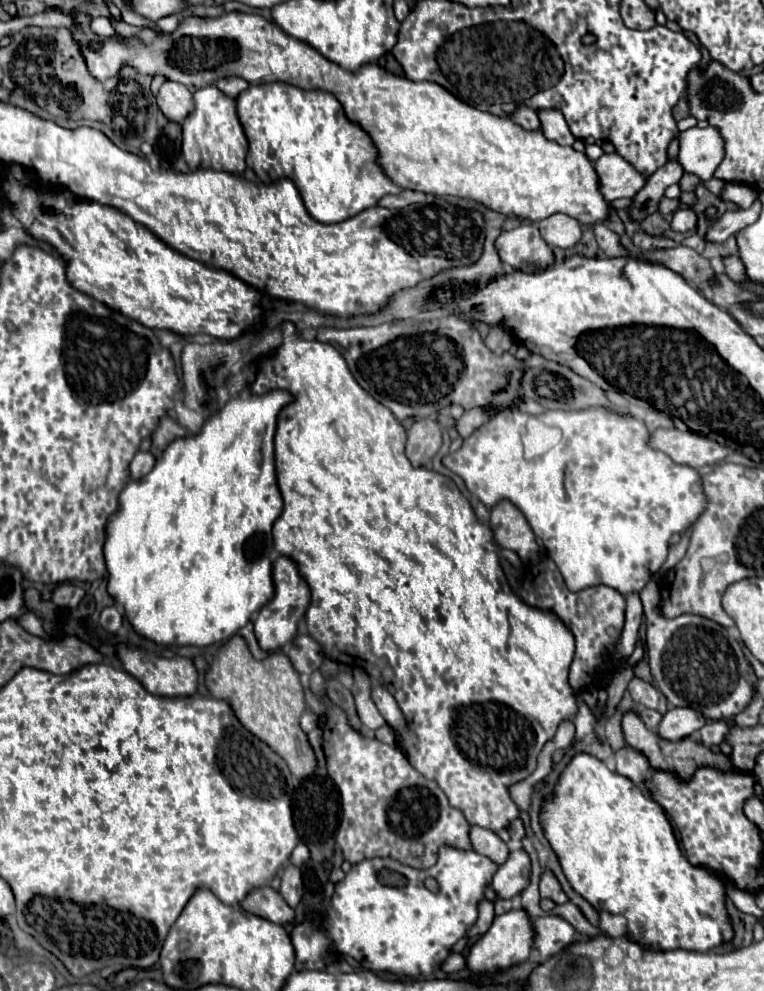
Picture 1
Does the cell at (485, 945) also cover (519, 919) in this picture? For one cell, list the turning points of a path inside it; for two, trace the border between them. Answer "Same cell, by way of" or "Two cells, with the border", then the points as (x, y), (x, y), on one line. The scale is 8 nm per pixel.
Same cell, by way of (494, 942), (509, 927)

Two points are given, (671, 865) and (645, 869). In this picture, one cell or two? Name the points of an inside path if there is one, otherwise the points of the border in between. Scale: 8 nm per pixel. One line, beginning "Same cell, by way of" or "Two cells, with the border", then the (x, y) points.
Same cell, by way of (670, 864)

